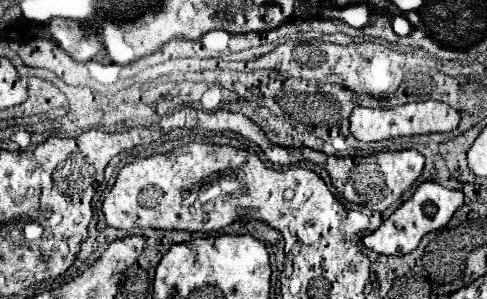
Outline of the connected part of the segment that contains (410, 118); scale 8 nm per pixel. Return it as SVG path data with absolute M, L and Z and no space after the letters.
M425 100L417 104L403 104L395 108L355 108L351 114L351 134L361 142L379 142L385 138L397 136L417 136L417 134L437 134L437 132L453 132L461 124L461 116L451 106Z

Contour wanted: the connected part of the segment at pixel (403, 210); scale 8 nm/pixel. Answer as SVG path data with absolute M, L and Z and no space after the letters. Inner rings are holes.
M423 182L415 190L415 194L407 202L403 202L373 234L363 238L363 244L375 250L377 254L387 254L387 256L407 254L419 246L425 234L443 228L451 220L451 216L463 206L463 200L465 196L461 190L449 190L437 182Z

